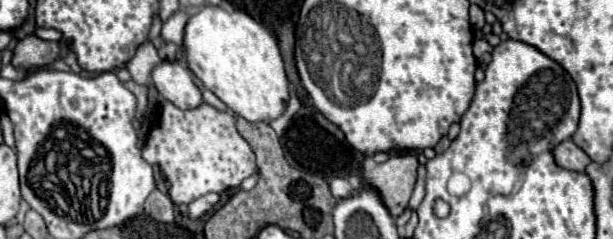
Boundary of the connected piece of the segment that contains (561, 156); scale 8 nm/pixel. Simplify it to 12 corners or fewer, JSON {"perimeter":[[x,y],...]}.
{"perimeter":[[573,140],[555,148],[555,162],[585,172],[589,156]]}

